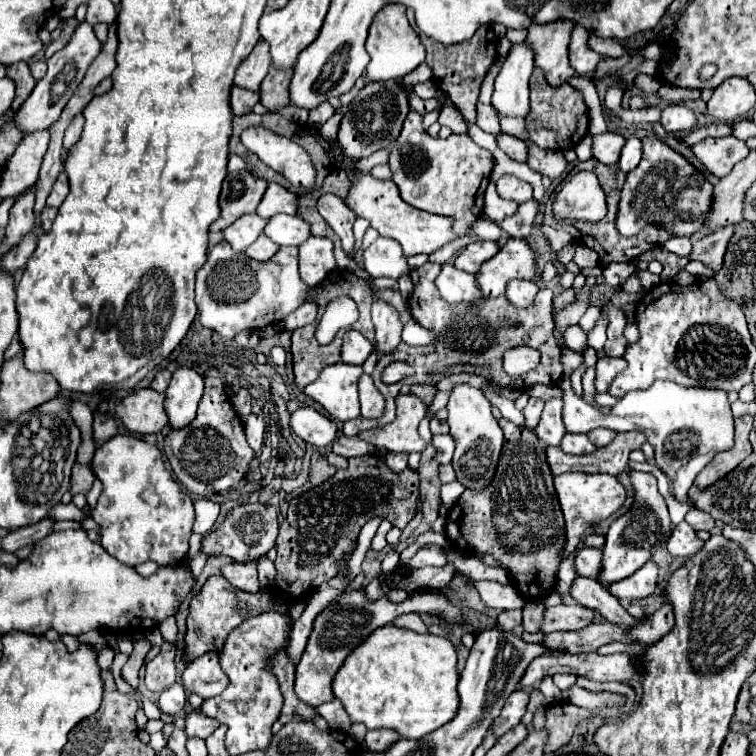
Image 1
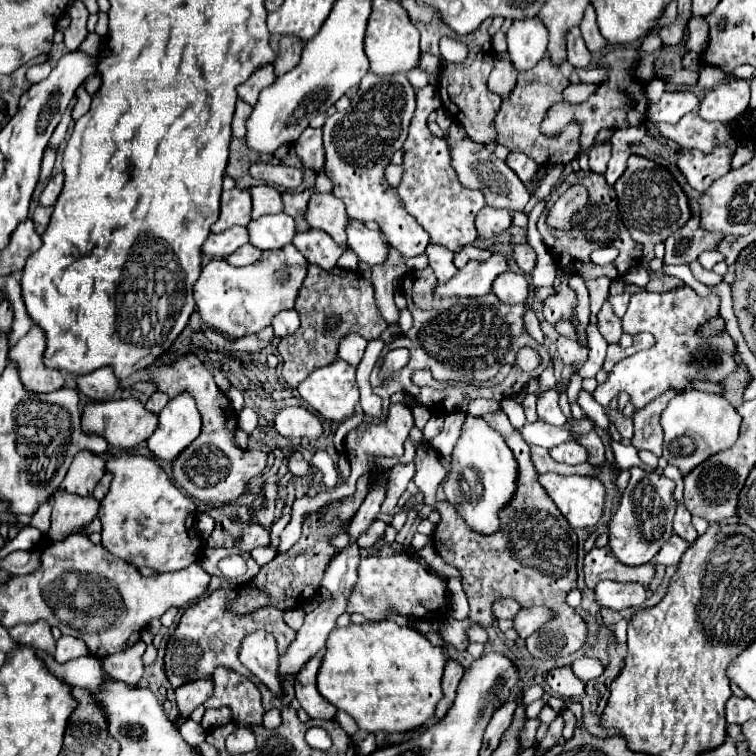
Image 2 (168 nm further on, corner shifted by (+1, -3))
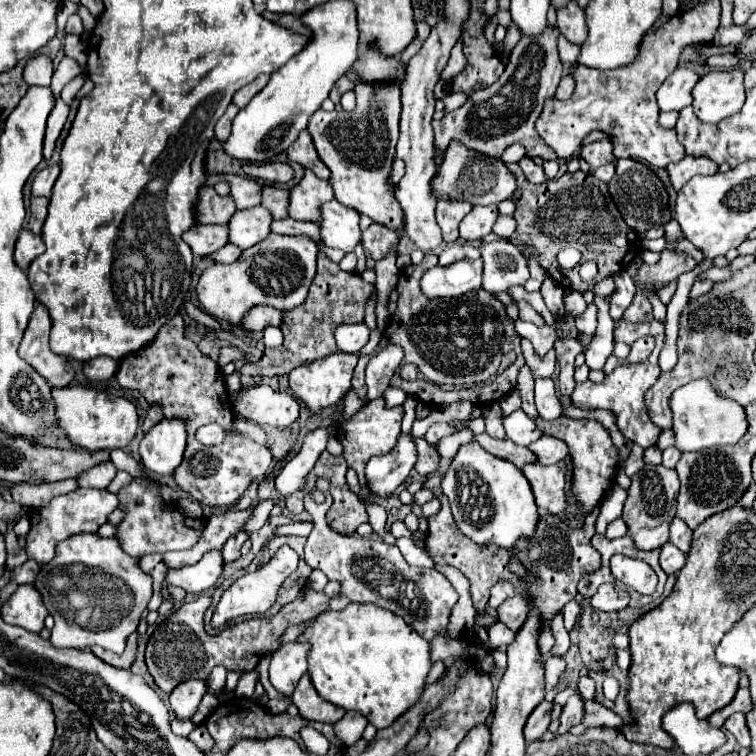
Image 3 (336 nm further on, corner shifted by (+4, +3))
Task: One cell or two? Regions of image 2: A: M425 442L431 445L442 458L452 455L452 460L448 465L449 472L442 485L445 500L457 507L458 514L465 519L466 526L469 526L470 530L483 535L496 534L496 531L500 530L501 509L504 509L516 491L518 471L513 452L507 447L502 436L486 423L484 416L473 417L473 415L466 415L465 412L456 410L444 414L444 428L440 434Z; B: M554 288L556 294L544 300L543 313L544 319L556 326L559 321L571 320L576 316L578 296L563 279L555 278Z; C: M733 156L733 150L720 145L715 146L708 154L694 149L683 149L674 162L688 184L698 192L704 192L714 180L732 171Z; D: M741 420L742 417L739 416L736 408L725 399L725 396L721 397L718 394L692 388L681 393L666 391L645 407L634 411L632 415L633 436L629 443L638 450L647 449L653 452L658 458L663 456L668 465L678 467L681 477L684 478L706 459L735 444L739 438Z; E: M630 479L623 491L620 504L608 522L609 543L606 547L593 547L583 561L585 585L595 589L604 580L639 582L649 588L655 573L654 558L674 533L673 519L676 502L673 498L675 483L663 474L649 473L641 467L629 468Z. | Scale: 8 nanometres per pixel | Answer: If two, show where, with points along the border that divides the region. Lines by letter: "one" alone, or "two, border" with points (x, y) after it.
A: two, border (466, 415), (452, 449), (452, 454)
B: one
C: one
D: two, border (678, 394), (666, 403), (659, 415), (663, 434), (662, 455)
E: two, border (608, 546), (610, 552), (628, 566), (638, 566), (652, 561)

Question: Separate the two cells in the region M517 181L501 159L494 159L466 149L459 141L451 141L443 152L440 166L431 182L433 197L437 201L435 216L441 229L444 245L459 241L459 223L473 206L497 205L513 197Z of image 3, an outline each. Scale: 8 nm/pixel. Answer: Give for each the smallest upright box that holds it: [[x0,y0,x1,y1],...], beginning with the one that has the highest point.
[[431,141,517,206],[436,199,473,245]]

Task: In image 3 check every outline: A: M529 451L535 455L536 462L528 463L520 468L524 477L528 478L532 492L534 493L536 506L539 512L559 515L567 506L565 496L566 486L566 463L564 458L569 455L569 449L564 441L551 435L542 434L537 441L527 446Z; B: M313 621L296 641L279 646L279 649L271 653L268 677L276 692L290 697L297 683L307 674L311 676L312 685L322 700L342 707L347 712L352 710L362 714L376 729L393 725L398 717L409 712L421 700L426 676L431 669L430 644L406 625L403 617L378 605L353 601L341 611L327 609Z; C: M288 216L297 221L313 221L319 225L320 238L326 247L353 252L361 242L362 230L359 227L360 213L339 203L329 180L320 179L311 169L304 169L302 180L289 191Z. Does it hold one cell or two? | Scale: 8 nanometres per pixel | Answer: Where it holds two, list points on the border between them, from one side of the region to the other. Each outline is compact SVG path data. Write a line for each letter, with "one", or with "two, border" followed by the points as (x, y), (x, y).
A: two, border (562, 460), (546, 465), (535, 462)
B: two, border (296, 642), (304, 642), (308, 647), (306, 653), (307, 673)
C: two, border (334, 198), (327, 200), (319, 208), (320, 220), (316, 223)

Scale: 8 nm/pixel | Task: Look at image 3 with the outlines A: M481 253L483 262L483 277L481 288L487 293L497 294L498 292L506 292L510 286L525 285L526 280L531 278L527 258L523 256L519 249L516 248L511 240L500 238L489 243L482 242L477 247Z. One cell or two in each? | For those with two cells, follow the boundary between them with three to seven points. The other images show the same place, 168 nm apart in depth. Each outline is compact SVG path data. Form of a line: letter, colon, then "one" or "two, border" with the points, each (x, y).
A: one

